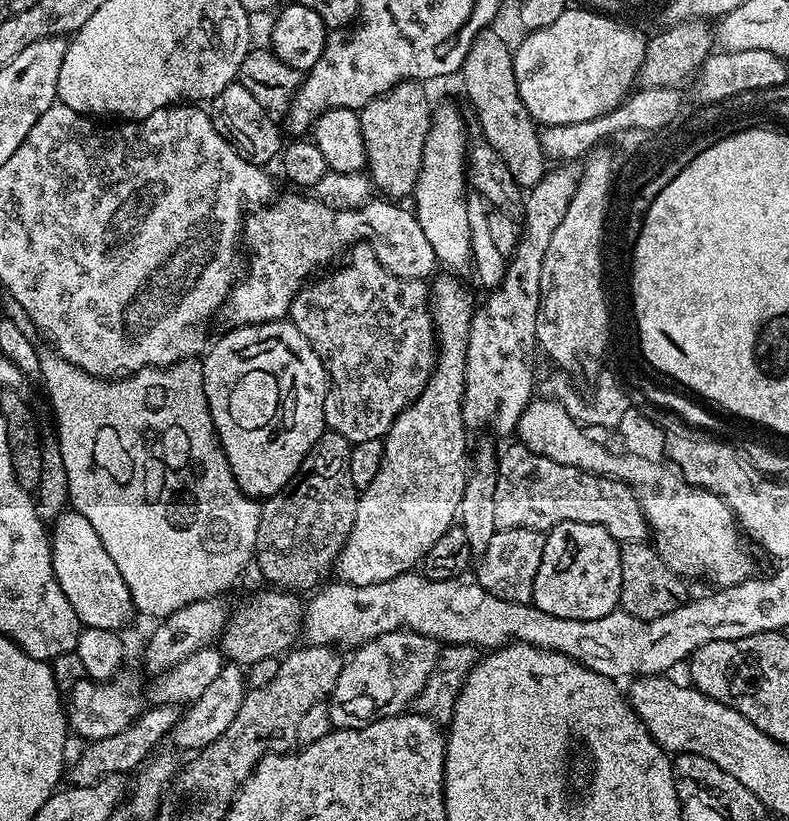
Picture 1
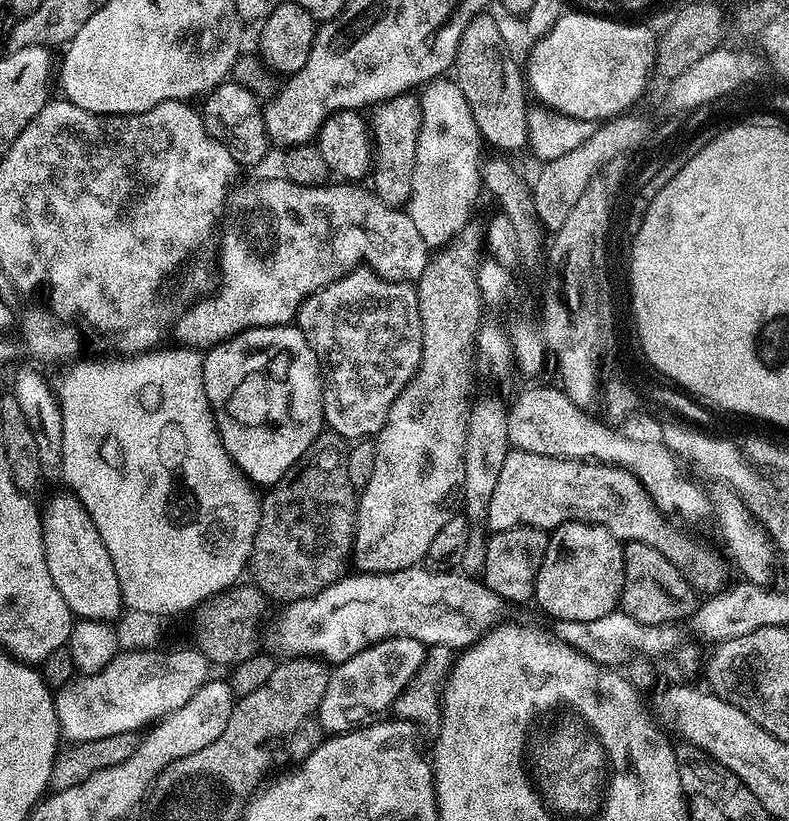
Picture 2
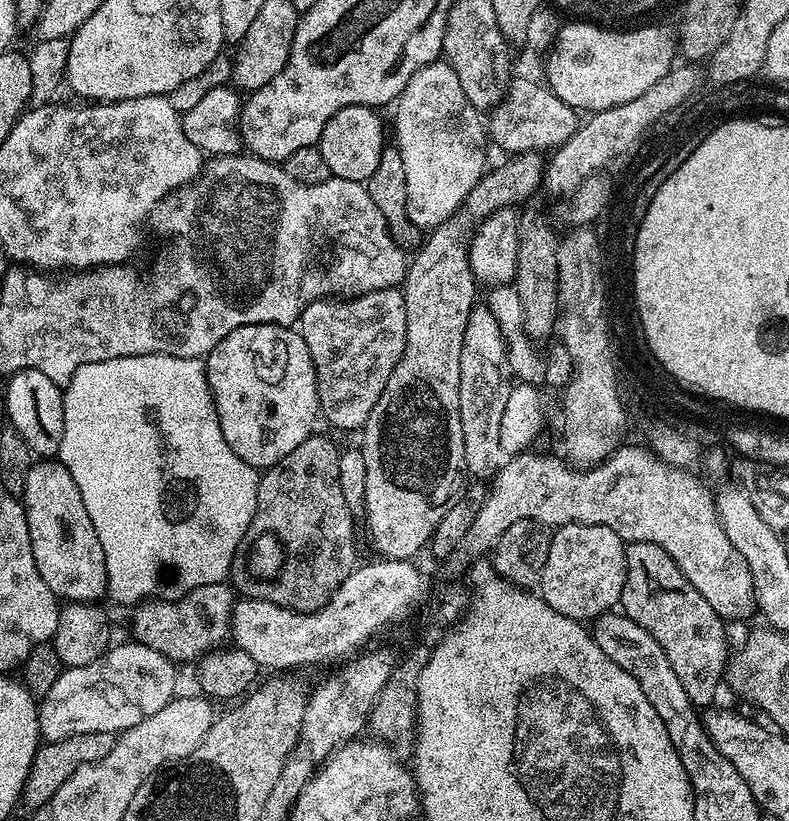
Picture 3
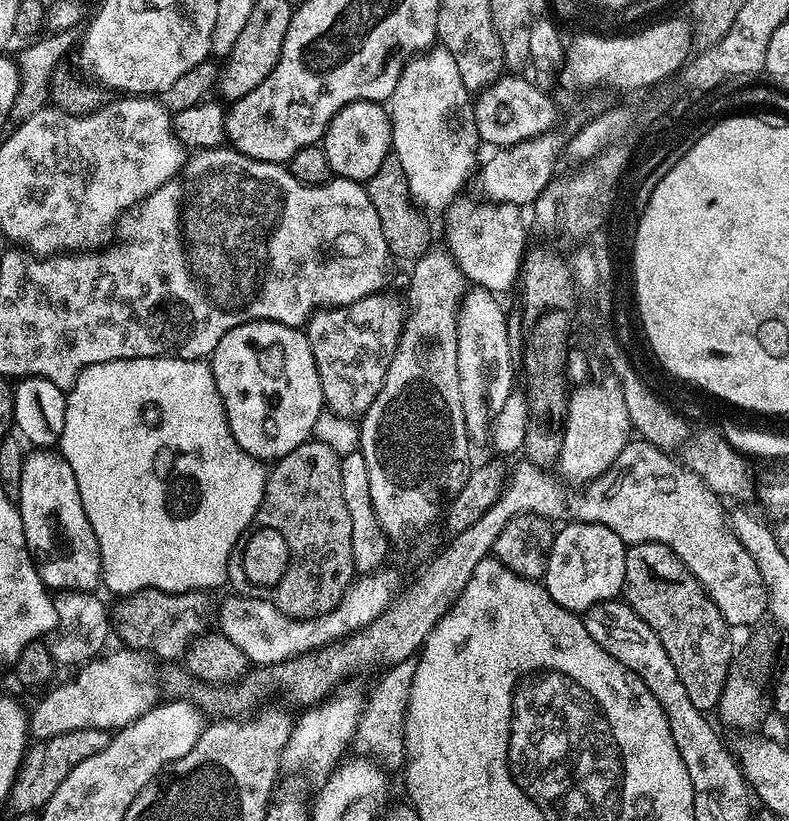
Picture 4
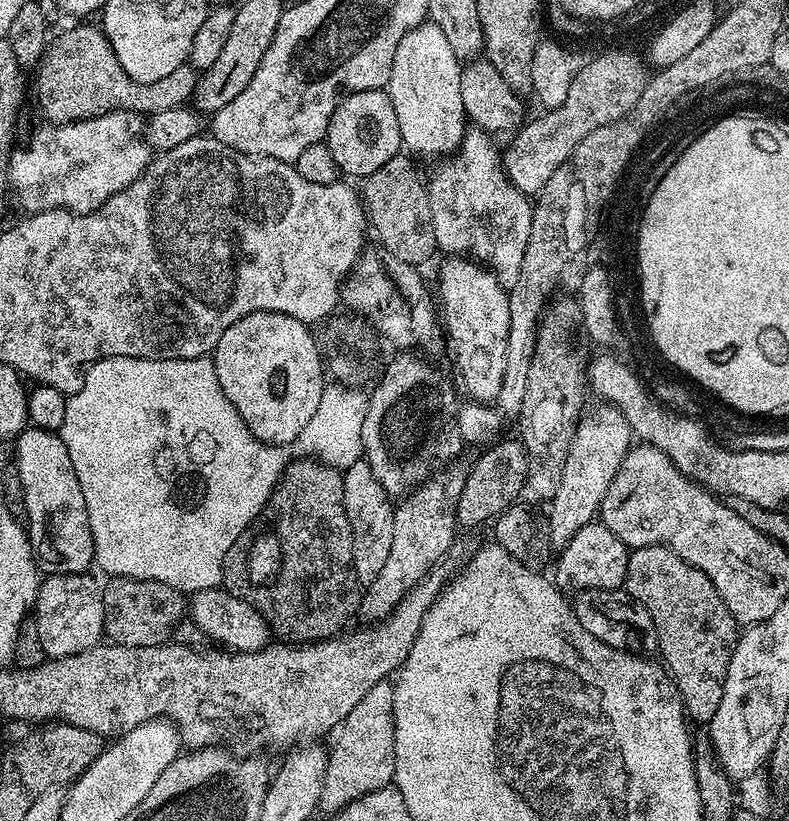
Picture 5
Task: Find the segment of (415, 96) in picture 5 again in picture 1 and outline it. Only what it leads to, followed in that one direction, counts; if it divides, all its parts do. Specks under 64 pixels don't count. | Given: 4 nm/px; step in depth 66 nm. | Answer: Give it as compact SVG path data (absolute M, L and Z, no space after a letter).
M436 104L431 109L429 132L422 150L414 193L414 211L418 226L422 226L430 246L434 246L437 261L456 274L462 268L469 267L472 253L470 221L467 218L468 196L464 192L466 161L469 156L470 139L459 110L452 104Z

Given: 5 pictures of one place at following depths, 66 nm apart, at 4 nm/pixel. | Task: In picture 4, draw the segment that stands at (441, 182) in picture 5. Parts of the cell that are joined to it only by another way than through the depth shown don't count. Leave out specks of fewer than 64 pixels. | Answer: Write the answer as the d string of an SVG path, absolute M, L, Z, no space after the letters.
M456 202L447 209L448 225L444 228L444 236L448 239L446 250L455 258L465 281L493 294L501 294L512 287L515 289L521 279L526 255L524 239L530 236L530 232L525 217L524 220L520 217L521 209L517 205L483 203L460 205Z

